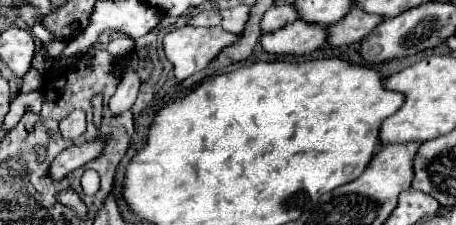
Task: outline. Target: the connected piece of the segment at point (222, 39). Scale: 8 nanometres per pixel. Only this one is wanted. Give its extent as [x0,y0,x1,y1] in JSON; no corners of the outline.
[164,26,238,82]

